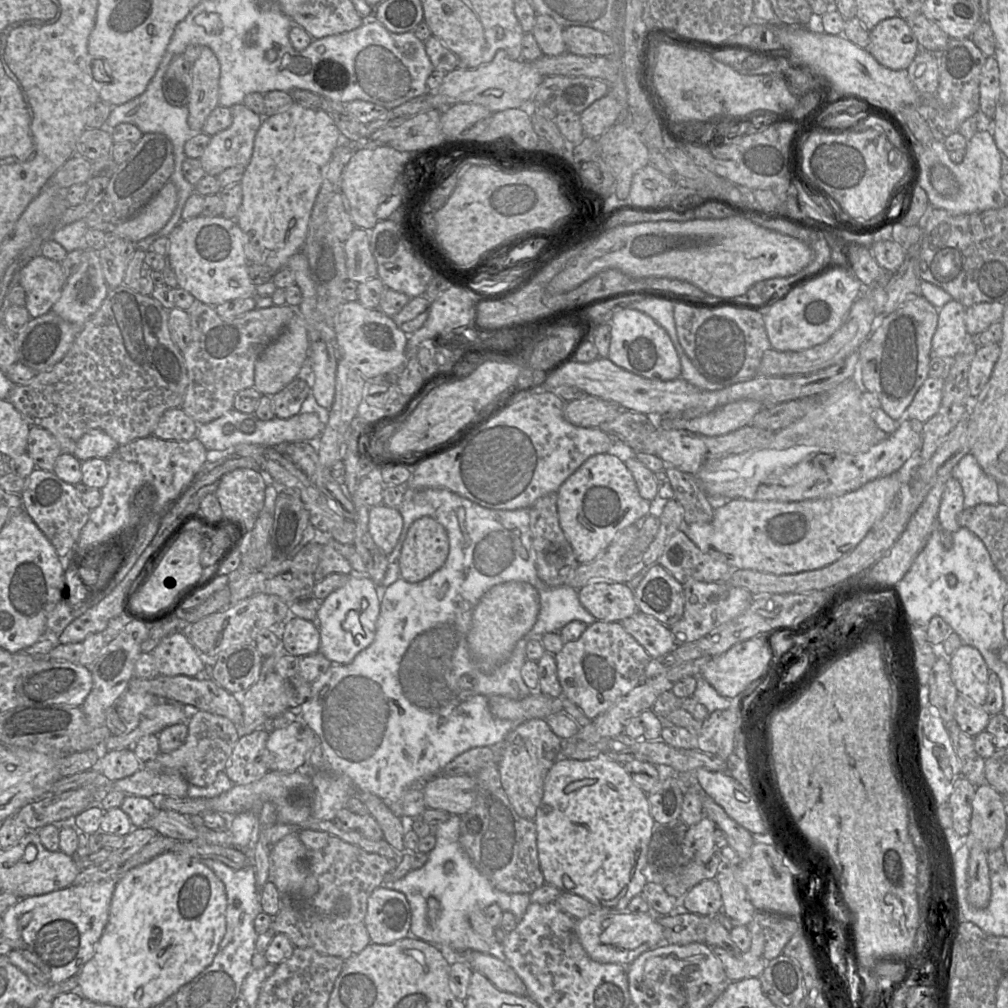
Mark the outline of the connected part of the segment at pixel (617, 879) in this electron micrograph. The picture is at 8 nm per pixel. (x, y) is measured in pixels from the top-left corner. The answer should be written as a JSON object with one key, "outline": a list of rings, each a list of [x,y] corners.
{"outline":[[[559,758],[549,769],[544,779],[543,797],[535,818],[537,850],[540,869],[546,884],[557,887],[562,892],[581,896],[600,908],[609,908],[614,914],[629,913],[626,908],[633,897],[640,894],[648,880],[647,856],[656,822],[650,814],[647,793],[636,785],[622,764],[608,758],[576,760]]]}

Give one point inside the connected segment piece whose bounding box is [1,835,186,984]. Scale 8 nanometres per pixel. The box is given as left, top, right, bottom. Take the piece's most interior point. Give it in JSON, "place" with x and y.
{"place":[58,932]}

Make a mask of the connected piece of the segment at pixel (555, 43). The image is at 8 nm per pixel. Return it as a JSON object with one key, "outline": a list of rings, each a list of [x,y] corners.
{"outline":[[[537,14],[532,35],[537,41],[542,54],[557,56],[567,51],[563,39],[563,27],[551,16]]]}

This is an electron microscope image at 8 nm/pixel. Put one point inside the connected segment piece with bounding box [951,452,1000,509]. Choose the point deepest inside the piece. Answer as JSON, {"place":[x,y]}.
{"place":[978,488]}

